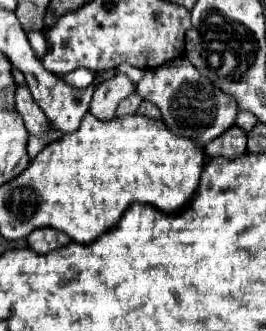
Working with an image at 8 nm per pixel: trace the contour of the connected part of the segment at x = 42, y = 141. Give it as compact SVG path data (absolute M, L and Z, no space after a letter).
M49 132L47 136L29 136L29 142L27 142L27 154L29 154L29 158L33 160L43 150L43 146L49 144L53 138L57 138L57 132Z

